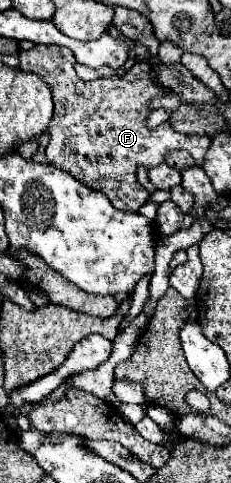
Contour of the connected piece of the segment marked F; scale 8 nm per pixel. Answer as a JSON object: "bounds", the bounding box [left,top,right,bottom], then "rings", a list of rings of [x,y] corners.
{"bounds":[20,45,210,211],"rings":[[[34,45],[30,51],[20,51],[20,69],[40,75],[54,99],[54,119],[48,133],[50,143],[46,147],[48,163],[64,169],[82,185],[102,191],[116,209],[138,211],[148,201],[148,191],[138,185],[138,167],[156,167],[164,163],[170,151],[186,149],[200,165],[210,147],[208,135],[184,135],[172,129],[170,121],[160,123],[156,129],[148,129],[146,121],[152,109],[148,103],[154,97],[172,95],[170,89],[156,85],[152,79],[156,69],[150,61],[134,63],[126,75],[82,81],[74,71],[74,55],[68,47],[60,45]]]}

